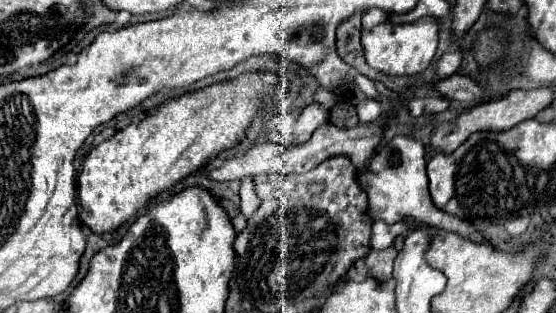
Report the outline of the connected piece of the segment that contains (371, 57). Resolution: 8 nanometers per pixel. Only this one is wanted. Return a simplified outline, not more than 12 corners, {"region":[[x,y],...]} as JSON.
{"region":[[433,17],[361,31],[367,65],[415,75],[435,57]]}

